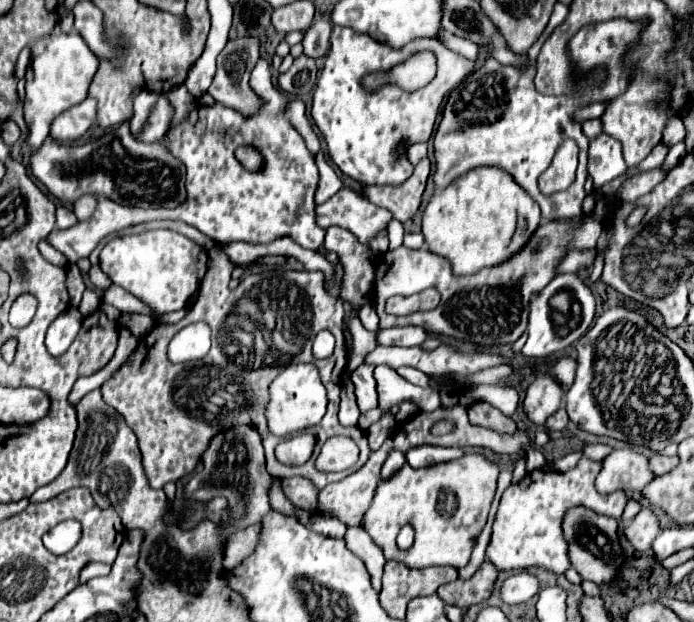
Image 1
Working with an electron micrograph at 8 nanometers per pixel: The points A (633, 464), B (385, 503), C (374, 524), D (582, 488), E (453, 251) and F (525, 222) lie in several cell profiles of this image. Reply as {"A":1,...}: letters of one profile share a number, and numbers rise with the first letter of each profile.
{"A":1,"B":2,"C":2,"D":3,"E":4,"F":4}

